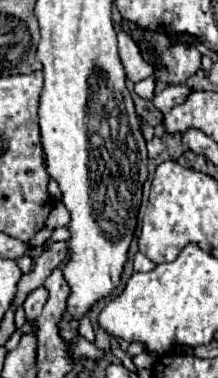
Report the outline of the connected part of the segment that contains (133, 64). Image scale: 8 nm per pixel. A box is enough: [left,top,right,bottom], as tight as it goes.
[117,31,153,83]

